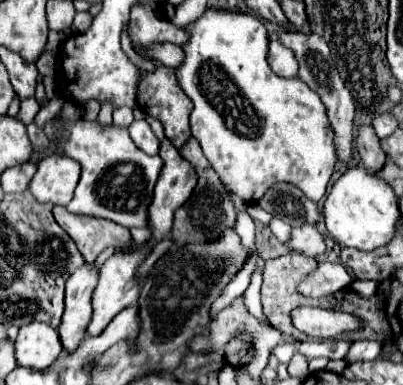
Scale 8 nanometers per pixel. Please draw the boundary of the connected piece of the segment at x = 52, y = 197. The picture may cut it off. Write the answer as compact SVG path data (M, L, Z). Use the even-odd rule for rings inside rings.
M60 153L46 155L38 161L36 175L30 181L30 193L40 203L68 205L80 177L80 165Z

